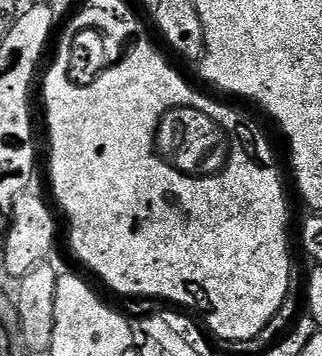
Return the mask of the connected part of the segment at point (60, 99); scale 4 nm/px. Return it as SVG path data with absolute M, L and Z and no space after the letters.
M153 42L136 47L132 55L121 54L120 67L116 67L116 71L108 71L108 75L104 75L96 87L88 87L88 91L76 91L76 87L68 87L68 79L64 79L64 71L60 71L60 67L47 68L44 111L48 114L48 139L52 142L52 191L72 226L72 247L77 257L110 290L120 295L149 295L152 299L169 299L180 307L201 311L205 325L216 335L239 336L240 326L252 326L246 335L253 339L258 337L262 329L266 329L268 321L264 317L278 313L278 309L282 309L282 301L286 301L290 294L291 287L288 286L292 283L292 259L288 256L288 199L284 196L284 179L280 176L276 155L267 137L260 132L259 125L251 123L242 112L224 103L215 103L202 92L195 91L160 56L158 47Z

